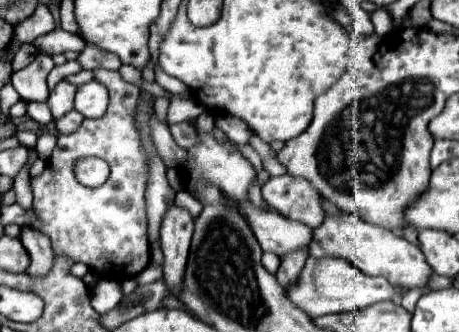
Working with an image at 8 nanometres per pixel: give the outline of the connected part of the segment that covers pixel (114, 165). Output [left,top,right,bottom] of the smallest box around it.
[31,68,151,276]

